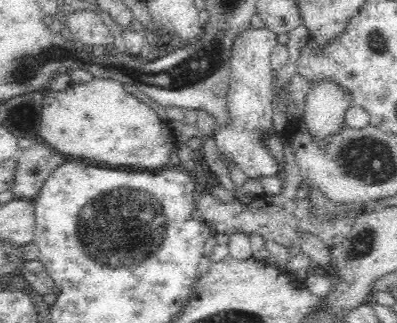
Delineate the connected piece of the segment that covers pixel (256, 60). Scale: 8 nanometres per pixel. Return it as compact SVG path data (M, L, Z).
M253 28L240 31L234 39L230 55L230 87L227 91L229 123L215 134L216 146L221 154L243 170L248 178L277 176L278 161L264 147L264 137L272 130L274 115L274 70L270 64L273 47L278 44L274 31Z

